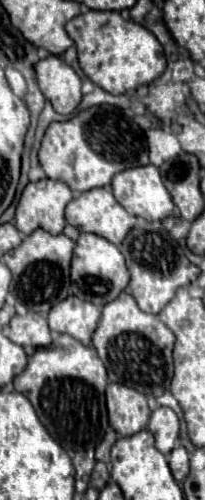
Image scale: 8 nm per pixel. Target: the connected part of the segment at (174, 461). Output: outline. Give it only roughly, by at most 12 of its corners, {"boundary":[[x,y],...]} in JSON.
{"boundary":[[183,446],[167,456],[177,482],[189,474],[189,454]]}

